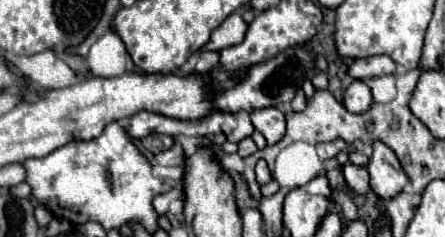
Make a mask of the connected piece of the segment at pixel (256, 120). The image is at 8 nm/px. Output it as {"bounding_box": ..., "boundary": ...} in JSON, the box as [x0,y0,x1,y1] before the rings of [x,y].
{"bounding_box":[251,107,285,145],"boundary":[[[263,107],[261,111],[251,111],[251,121],[255,129],[263,133],[269,145],[277,143],[285,135],[285,115],[277,107]]]}

